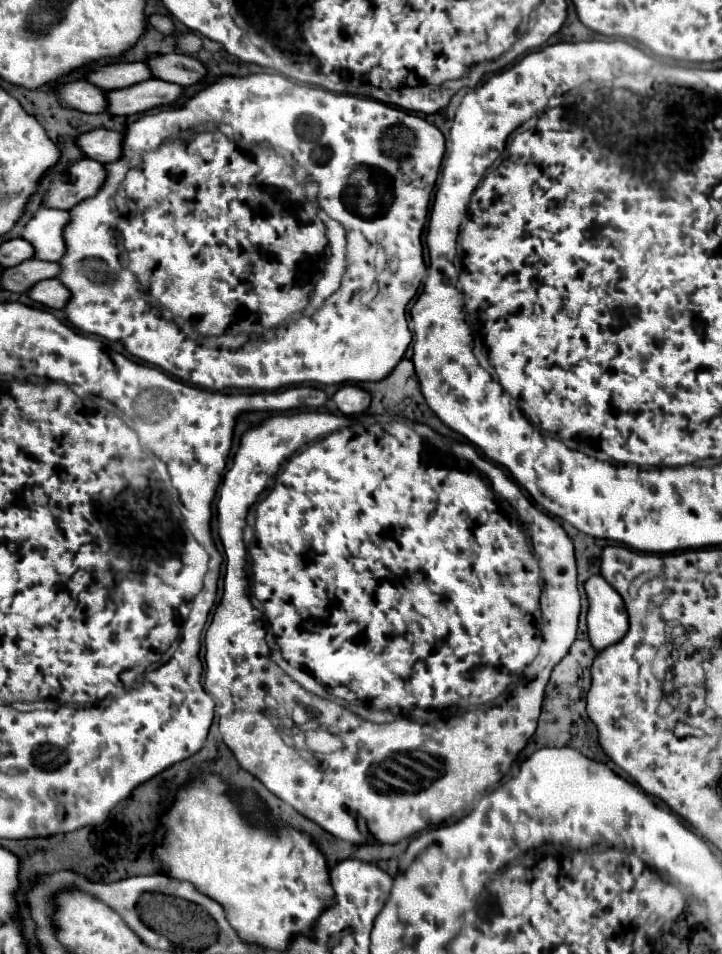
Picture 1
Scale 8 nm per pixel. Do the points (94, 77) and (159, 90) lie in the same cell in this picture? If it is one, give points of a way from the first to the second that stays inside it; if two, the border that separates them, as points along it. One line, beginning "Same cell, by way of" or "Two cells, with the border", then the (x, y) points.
Two cells, with the border (107, 91), (125, 89), (131, 87), (132, 85), (137, 85), (142, 81), (148, 81), (148, 79), (154, 78)

